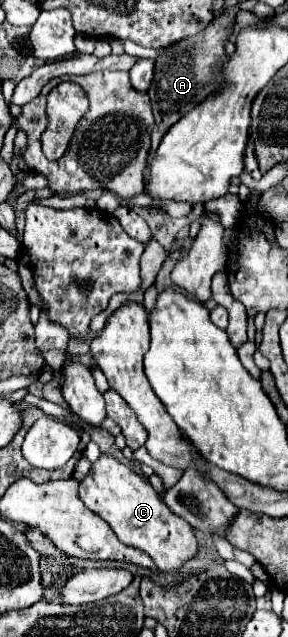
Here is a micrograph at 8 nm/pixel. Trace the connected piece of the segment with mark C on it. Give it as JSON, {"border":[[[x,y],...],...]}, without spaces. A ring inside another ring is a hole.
{"border":[[[100,455],[88,477],[80,481],[80,499],[112,527],[122,543],[148,553],[156,567],[164,573],[178,573],[188,559],[198,555],[198,541],[188,523],[168,511],[146,477],[136,475],[130,467],[110,455]]]}

